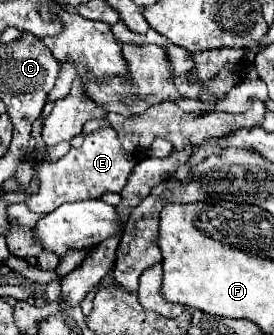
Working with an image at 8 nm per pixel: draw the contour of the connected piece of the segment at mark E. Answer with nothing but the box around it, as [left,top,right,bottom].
[16,127,138,215]

